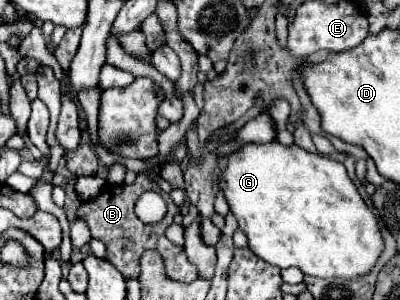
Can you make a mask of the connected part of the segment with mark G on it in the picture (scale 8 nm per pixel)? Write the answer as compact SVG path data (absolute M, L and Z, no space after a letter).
M277 139L269 143L237 145L235 151L225 155L219 191L225 195L231 213L237 217L241 231L247 235L249 247L255 249L255 255L281 269L299 267L303 273L315 277L357 279L373 269L383 251L377 219L349 179L345 165L325 155L313 155L299 145L287 147Z

